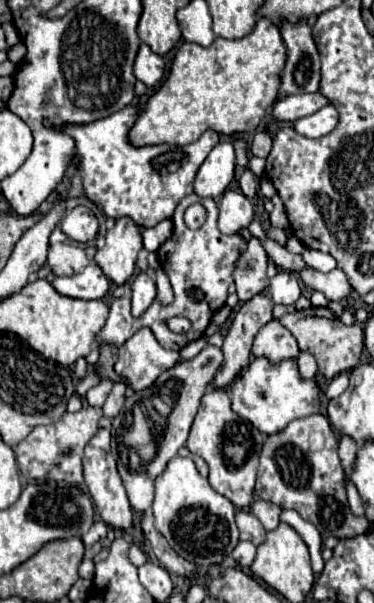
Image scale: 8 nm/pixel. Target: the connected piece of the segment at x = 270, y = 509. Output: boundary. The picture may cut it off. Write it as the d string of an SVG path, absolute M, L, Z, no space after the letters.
M256 499L256 501L250 505L250 513L260 519L260 523L264 525L266 531L276 529L278 523L280 523L280 507L274 505L274 503L262 501L262 499Z

